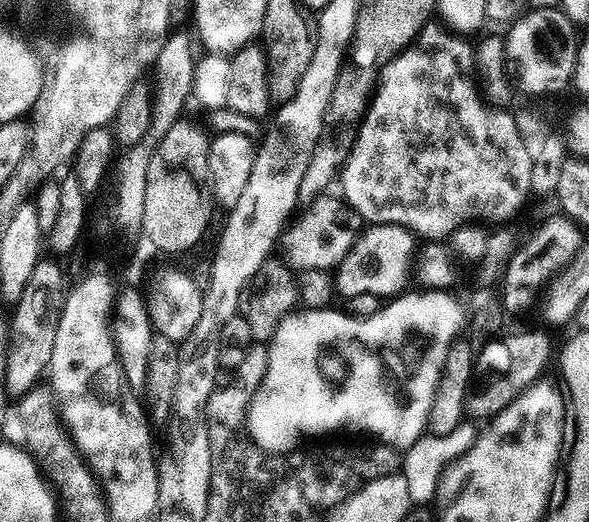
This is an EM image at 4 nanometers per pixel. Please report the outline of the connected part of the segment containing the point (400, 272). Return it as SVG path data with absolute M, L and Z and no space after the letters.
M371 225L354 239L354 247L348 256L333 271L334 289L343 299L352 296L376 296L389 300L407 289L406 281L411 281L412 267L416 262L415 235L405 226Z

